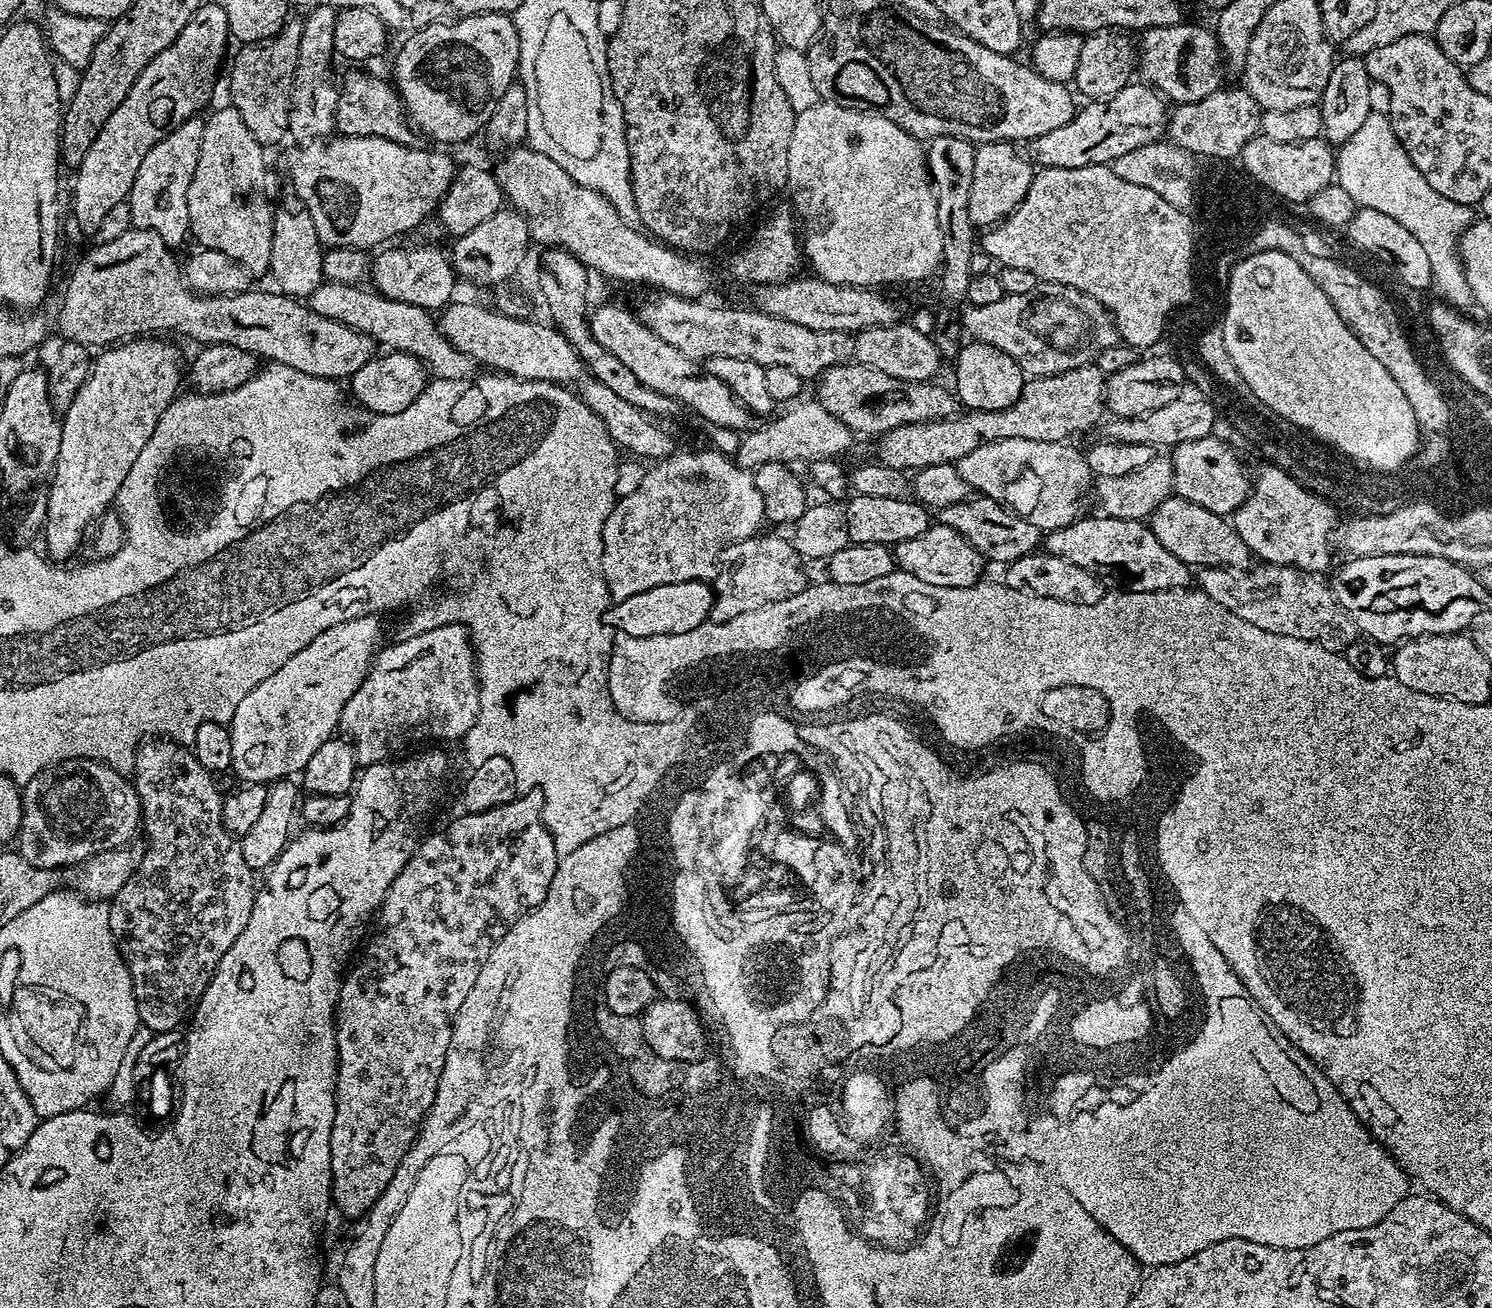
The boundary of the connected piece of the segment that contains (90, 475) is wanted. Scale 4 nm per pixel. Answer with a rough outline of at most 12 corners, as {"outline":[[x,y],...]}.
{"outline":[[158,339],[103,349],[62,414],[42,525],[68,560],[177,397]]}

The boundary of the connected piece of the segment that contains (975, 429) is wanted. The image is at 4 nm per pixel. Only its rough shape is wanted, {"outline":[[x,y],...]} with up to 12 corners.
{"outline":[[1089,362],[1034,376],[1004,410],[879,437],[886,466],[955,464],[1002,438],[1067,441],[1106,412]]}

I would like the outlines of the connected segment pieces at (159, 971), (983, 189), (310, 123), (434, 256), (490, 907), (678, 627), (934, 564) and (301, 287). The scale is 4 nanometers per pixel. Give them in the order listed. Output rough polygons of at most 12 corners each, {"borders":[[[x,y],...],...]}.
{"borders":[[[148,738],[148,849],[108,904],[171,1032],[250,922],[253,869],[191,747]],[[1015,143],[981,144],[970,222],[988,230],[1026,198],[1034,164]],[[337,9],[303,19],[289,137],[333,135]],[[385,247],[375,291],[429,310],[453,303],[458,277],[445,249]],[[544,791],[394,878],[336,1003],[332,1199],[363,1216],[452,1021],[554,882]],[[703,580],[654,586],[615,601],[608,628],[686,634],[711,617]],[[936,522],[894,546],[896,568],[930,586],[981,583],[986,561]],[[302,206],[275,209],[270,276],[307,298],[325,283],[325,245]]]}

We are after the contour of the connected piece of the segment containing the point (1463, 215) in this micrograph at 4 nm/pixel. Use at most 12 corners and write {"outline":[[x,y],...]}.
{"outline":[[1371,111],[1339,147],[1334,178],[1429,255],[1433,285],[1475,305],[1459,239],[1469,204],[1430,186]]}

